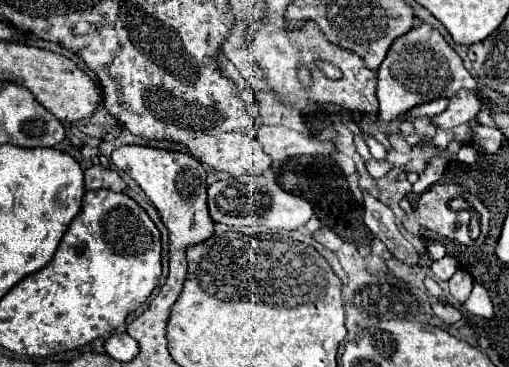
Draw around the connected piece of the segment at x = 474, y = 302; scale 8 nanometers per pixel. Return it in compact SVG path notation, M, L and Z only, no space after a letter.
M474 283L472 287L472 293L468 297L468 301L464 303L466 311L472 313L472 315L478 315L478 317L492 317L492 301L488 297L488 291L484 289L484 285L480 283Z

